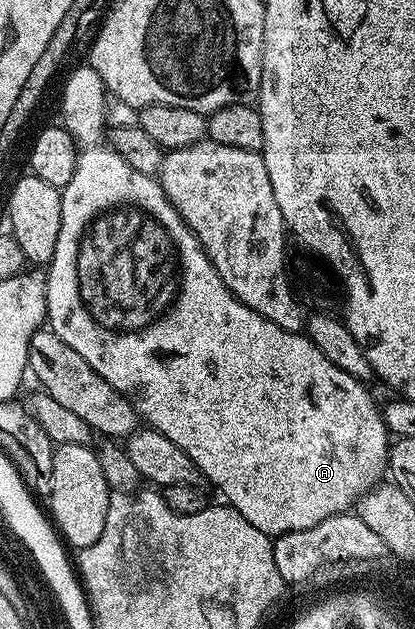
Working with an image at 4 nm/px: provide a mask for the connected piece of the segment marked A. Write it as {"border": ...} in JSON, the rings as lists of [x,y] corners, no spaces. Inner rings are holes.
{"border":[[[82,64],[78,70],[73,70],[69,74],[69,79],[65,82],[65,87],[61,90],[61,114],[63,125],[69,131],[69,137],[80,149],[77,152],[77,167],[75,168],[75,176],[71,176],[71,180],[61,190],[61,227],[59,228],[59,240],[55,240],[55,252],[53,259],[47,263],[47,273],[45,275],[45,287],[47,288],[47,326],[48,329],[55,332],[55,336],[59,336],[59,340],[63,340],[63,344],[67,344],[67,348],[75,348],[75,352],[79,352],[79,356],[83,356],[83,360],[87,360],[87,364],[91,364],[91,368],[95,368],[95,372],[99,372],[99,376],[103,376],[103,380],[107,380],[107,384],[111,384],[111,388],[115,388],[120,394],[124,394],[133,404],[134,410],[142,419],[145,418],[152,429],[159,431],[163,436],[167,436],[167,440],[171,440],[171,444],[179,444],[179,448],[183,448],[183,452],[187,452],[187,456],[191,456],[191,460],[199,468],[202,479],[206,483],[210,482],[219,493],[222,494],[224,501],[228,505],[237,509],[246,520],[251,520],[251,524],[255,524],[255,528],[259,528],[259,532],[270,536],[285,534],[288,530],[306,530],[307,528],[315,528],[315,524],[319,524],[323,520],[327,520],[332,514],[343,514],[354,509],[355,503],[363,497],[365,493],[372,490],[374,486],[382,481],[381,473],[386,473],[389,464],[389,447],[391,445],[391,435],[389,429],[385,427],[383,410],[380,405],[373,403],[373,398],[369,395],[370,387],[359,381],[355,376],[347,376],[347,372],[343,372],[343,368],[335,368],[335,364],[331,364],[331,360],[327,360],[327,356],[323,356],[323,352],[319,352],[319,348],[315,348],[315,344],[308,336],[301,332],[284,330],[279,328],[279,324],[275,324],[271,320],[267,320],[263,316],[259,316],[259,312],[255,312],[251,308],[247,308],[234,298],[231,291],[227,288],[227,284],[223,284],[223,280],[219,276],[219,272],[213,266],[213,261],[207,256],[207,252],[201,246],[201,241],[195,236],[195,232],[191,232],[191,228],[182,220],[181,213],[171,204],[171,200],[163,192],[160,181],[152,174],[144,174],[143,172],[135,172],[135,168],[127,164],[127,160],[112,149],[107,142],[107,125],[105,126],[105,98],[107,99],[107,91],[103,80],[99,76],[99,72],[95,72],[92,66]]]}

